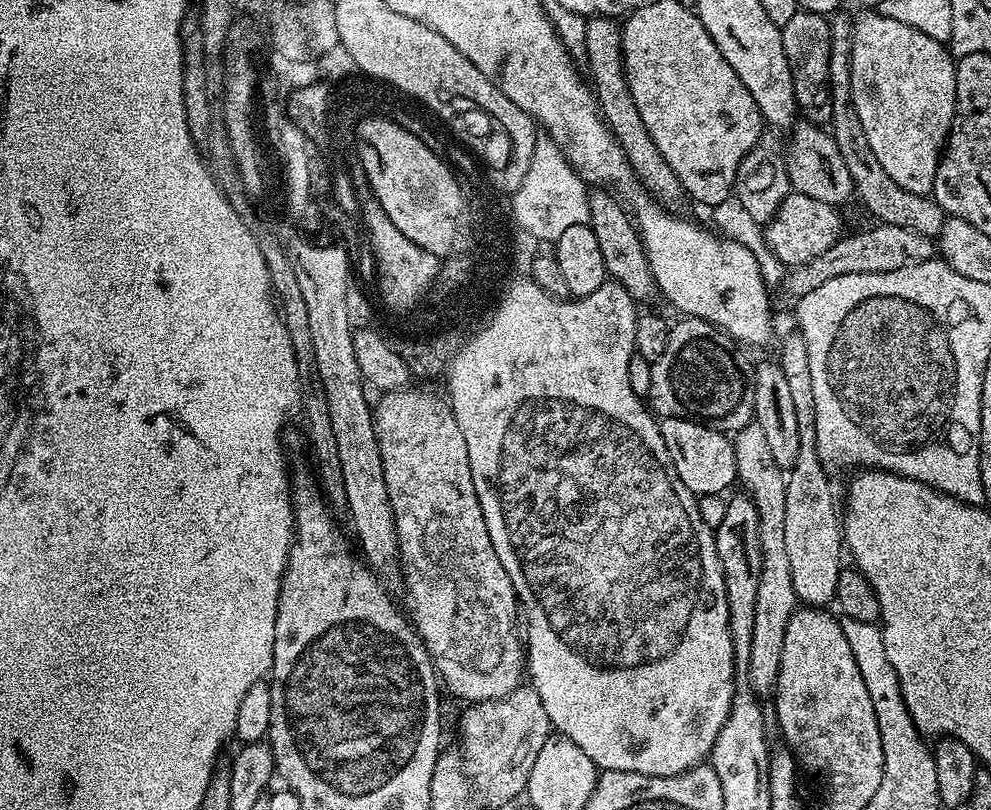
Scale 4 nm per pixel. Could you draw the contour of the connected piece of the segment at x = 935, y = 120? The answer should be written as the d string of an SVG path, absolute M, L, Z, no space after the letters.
M879 10L857 15L852 25L852 101L858 118L862 118L870 150L874 150L886 174L910 194L929 195L956 113L956 65L949 49L922 30L906 26L906 22L886 18Z

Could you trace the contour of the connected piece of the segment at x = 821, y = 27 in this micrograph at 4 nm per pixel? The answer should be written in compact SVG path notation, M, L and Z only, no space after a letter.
M797 10L781 29L783 50L792 68L797 111L803 119L821 126L831 123L833 116L833 102L829 92L829 42L832 40L829 26L827 17Z

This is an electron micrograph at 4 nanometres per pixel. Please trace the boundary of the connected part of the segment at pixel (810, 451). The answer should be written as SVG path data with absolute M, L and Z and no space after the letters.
M798 330L780 344L778 363L782 374L786 374L786 383L794 402L794 415L798 418L798 462L787 473L786 483L786 554L790 554L790 574L794 578L794 590L797 601L808 606L828 606L835 601L838 574L842 567L842 520L838 515L838 500L832 497L832 488L828 485L829 469L818 458L816 449L816 427L814 426L814 385L810 379L810 354L806 354L806 342Z

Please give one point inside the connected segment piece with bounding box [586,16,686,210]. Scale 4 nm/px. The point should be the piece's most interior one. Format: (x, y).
(604, 58)

